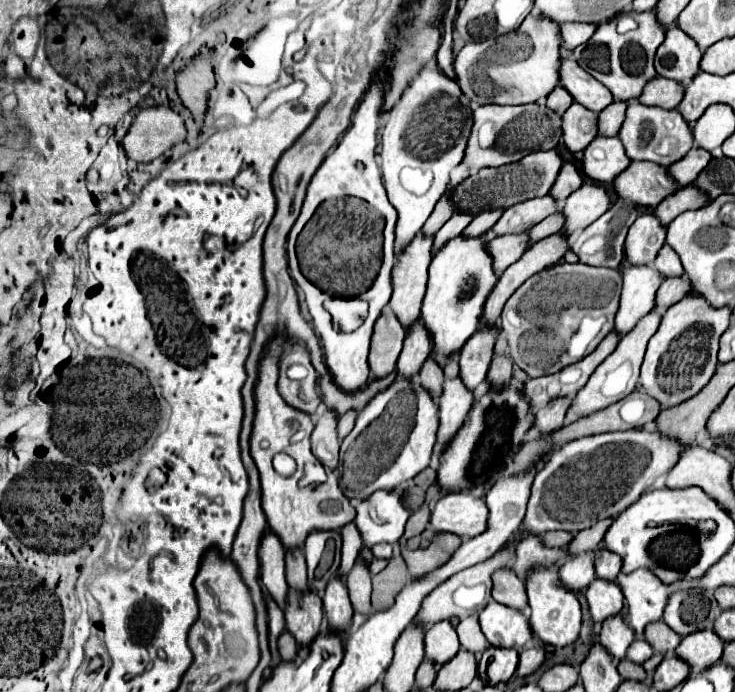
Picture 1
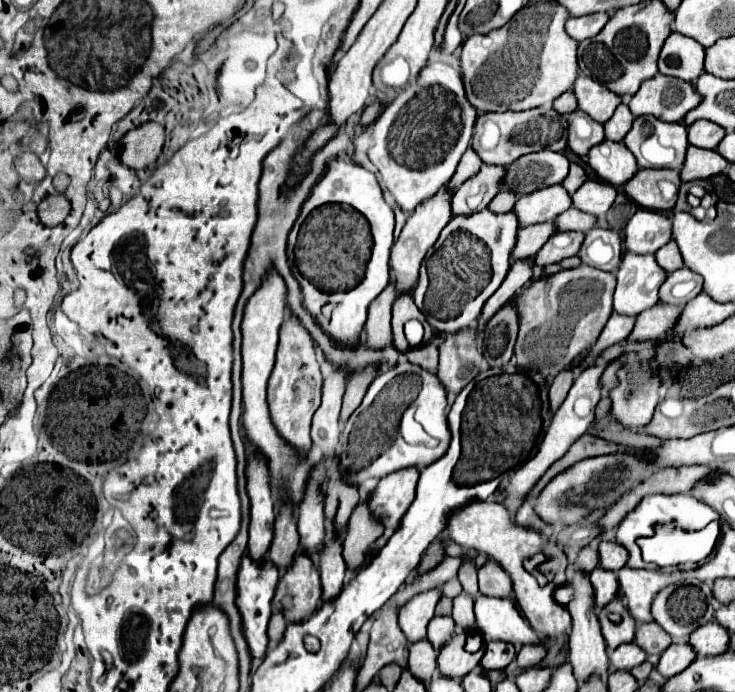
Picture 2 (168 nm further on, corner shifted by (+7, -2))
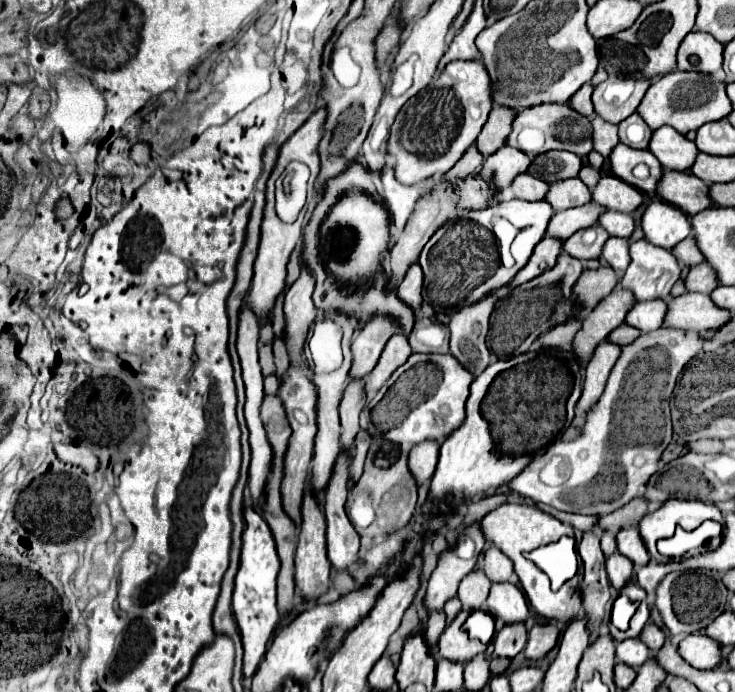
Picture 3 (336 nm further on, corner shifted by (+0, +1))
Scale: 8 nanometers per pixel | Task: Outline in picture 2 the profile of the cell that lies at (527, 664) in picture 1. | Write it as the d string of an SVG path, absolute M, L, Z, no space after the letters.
M525 645L519 653L517 653L517 667L521 669L529 669L529 667L535 667L541 659L545 657L545 647L543 645Z

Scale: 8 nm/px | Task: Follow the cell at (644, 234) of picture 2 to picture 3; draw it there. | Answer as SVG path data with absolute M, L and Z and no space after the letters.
M654 200L642 216L642 230L646 240L650 240L654 246L672 250L690 234L692 226L682 210L670 206L668 202Z

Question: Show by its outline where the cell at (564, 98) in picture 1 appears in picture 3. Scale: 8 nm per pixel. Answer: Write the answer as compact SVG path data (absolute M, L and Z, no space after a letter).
M584 84L584 88L580 88L580 92L576 92L576 96L572 96L570 104L576 112L584 114L584 116L594 116L594 106L592 106L592 84Z

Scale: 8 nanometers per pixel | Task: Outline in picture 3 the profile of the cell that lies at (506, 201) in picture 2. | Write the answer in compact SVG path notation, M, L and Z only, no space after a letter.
M520 174L516 176L516 180L512 182L512 192L516 198L520 200L544 200L546 192L548 192L548 184L544 184L544 180L538 180L530 174Z

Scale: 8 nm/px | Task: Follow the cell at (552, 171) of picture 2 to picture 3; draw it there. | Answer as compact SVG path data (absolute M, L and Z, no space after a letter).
M550 150L550 152L536 156L534 162L530 164L528 172L532 176L542 178L544 182L552 184L558 180L578 176L580 168L582 168L580 156L576 156L572 152L564 152L564 150Z

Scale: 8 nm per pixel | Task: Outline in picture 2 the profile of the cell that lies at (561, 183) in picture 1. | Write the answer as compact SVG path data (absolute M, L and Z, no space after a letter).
M573 163L573 165L569 167L569 175L565 177L565 181L563 181L561 185L569 191L569 195L573 195L583 183L585 183L585 171L583 171L579 165Z

